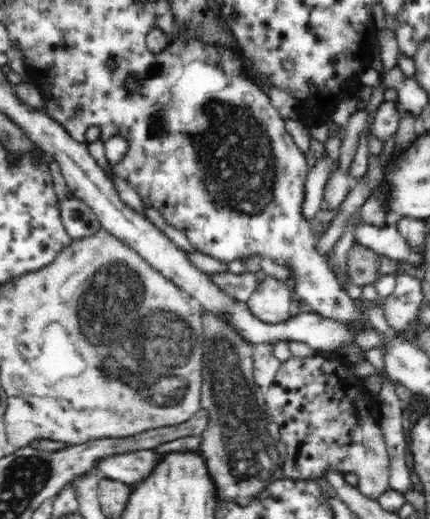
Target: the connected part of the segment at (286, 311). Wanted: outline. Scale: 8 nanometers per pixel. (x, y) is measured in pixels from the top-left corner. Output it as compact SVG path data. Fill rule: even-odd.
M267 275L246 303L251 314L263 323L283 323L290 317L291 294L283 278Z

